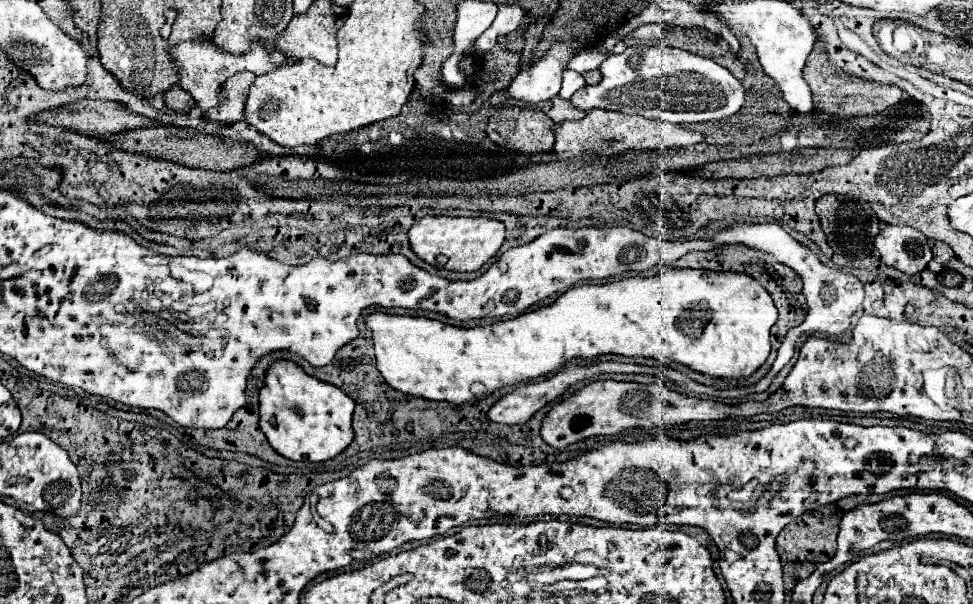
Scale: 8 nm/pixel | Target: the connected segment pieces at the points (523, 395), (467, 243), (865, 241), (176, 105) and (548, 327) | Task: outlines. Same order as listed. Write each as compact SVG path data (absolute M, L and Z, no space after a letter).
M606 360L606 362L596 362L596 364L588 364L588 366L566 366L564 370L540 380L540 382L526 382L526 384L520 384L516 386L514 392L502 396L488 412L490 420L492 422L500 422L500 424L524 424L532 418L534 412L538 412L542 406L546 406L548 402L556 400L560 394L564 394L564 390L580 380L586 380L586 378L594 378L598 374L610 374L610 372L622 372L622 374L628 374L628 372L642 372L642 366L638 364L622 364L622 362L612 362L612 360Z
M424 216L414 222L408 232L412 250L426 260L428 264L436 264L436 256L444 254L448 262L444 264L446 270L456 272L472 272L478 270L484 262L488 262L506 238L506 228L500 220L494 218L452 218L452 216Z
M824 194L816 200L816 214L820 216L822 230L828 238L830 248L836 254L844 254L850 258L856 256L866 256L872 252L874 238L880 232L880 222L866 202L856 202L856 200L840 200L836 194Z
M174 84L174 88L170 88L164 94L164 102L168 108L176 110L176 112L188 112L194 102L190 100L190 92L182 92L182 88L178 88L178 84Z
M664 268L660 274L656 276L634 276L634 278L622 278L622 280L614 280L608 284L584 284L584 286L576 286L568 292L564 292L554 304L550 306L540 306L532 312L526 312L518 318L506 320L506 322L498 322L498 324L490 324L490 326L476 326L476 328L460 328L460 326L450 326L450 324L442 324L438 320L432 318L424 318L424 316L396 316L396 314L386 314L380 310L374 310L372 314L368 314L366 318L366 326L372 330L372 340L374 340L374 348L376 348L376 366L382 374L382 378L386 380L388 386L392 386L394 390L406 394L406 396L420 396L420 398L428 398L428 400L446 400L450 404L462 404L462 402L474 402L474 394L470 390L472 382L484 382L488 392L494 392L500 386L506 384L518 384L518 382L526 382L530 378L536 376L544 376L550 372L556 372L564 362L568 362L570 358L594 358L598 354L622 354L622 356L646 356L646 358L658 358L662 362L680 362L690 366L696 372L704 372L716 378L748 378L752 372L756 372L768 358L770 354L770 328L774 326L778 318L778 310L774 306L772 296L766 292L766 288L762 288L762 284L758 284L758 280L754 280L752 276L740 274L740 272L714 272L714 270L694 270L694 268Z

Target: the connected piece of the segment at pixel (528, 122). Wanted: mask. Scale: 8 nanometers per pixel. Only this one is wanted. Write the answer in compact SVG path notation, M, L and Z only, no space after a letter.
M500 106L494 116L488 120L486 134L490 136L492 142L516 150L516 152L546 152L552 150L554 146L554 132L552 132L554 122L542 112L542 110L532 110L532 108L522 108L522 106Z

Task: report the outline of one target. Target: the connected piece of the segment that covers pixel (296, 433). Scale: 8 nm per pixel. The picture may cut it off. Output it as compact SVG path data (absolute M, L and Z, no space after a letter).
M276 360L272 362L272 366L266 372L264 378L264 386L260 388L260 428L266 434L268 442L272 444L272 448L290 458L290 460L310 460L310 462L324 462L334 458L336 454L340 454L354 438L354 430L352 430L352 412L354 412L354 400L350 396L346 396L340 388L336 388L334 384L322 382L310 374L306 374L302 370L302 366L298 366L292 360Z

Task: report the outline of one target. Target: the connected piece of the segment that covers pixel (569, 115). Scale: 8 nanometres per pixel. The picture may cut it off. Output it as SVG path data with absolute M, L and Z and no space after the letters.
M554 96L552 100L552 108L546 112L554 122L562 122L562 120L578 120L584 118L586 112L582 112L580 108L574 108L574 104L570 104L570 100L564 100L560 96Z

